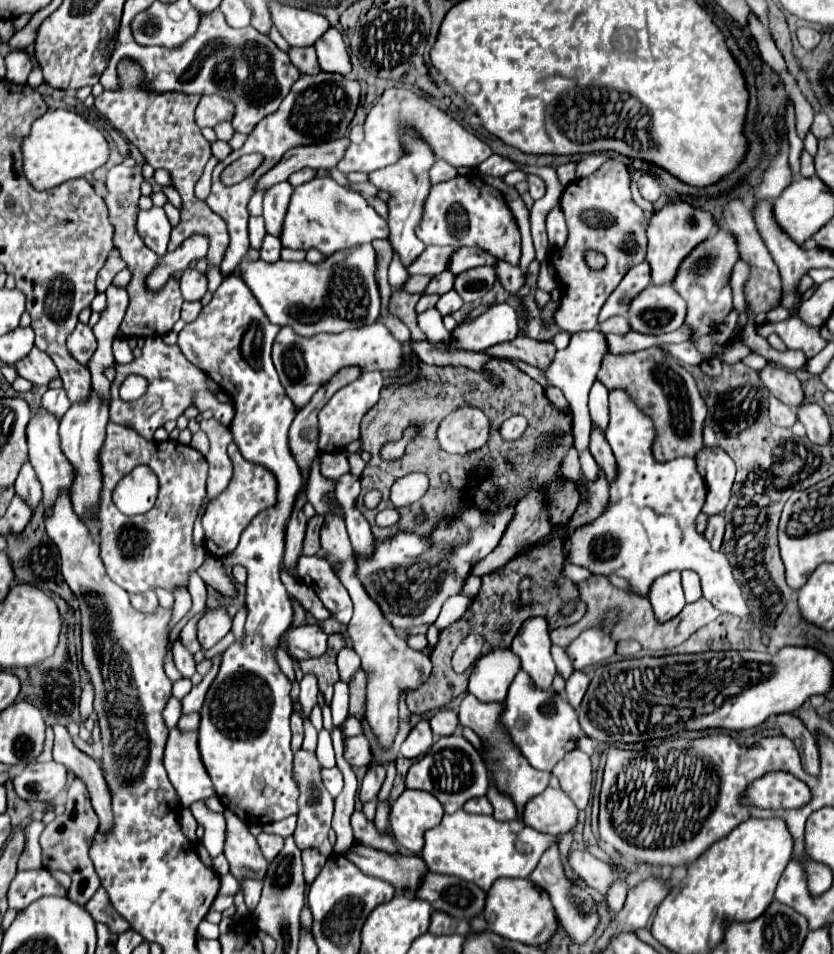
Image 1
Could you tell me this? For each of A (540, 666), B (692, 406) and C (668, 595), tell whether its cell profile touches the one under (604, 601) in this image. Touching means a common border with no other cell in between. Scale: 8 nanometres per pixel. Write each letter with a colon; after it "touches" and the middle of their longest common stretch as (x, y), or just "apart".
A: touches (550, 637)
B: apart
C: touches (654, 611)

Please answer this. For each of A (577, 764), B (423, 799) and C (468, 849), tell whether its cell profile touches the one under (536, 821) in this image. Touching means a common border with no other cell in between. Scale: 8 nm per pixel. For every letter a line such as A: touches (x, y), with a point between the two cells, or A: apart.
A: touches (570, 797)
B: apart
C: touches (539, 831)

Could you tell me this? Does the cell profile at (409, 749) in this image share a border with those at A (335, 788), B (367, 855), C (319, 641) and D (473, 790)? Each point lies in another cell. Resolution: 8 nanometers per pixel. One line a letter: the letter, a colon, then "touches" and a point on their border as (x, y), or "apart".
A: apart
B: apart
C: apart
D: touches (427, 750)

